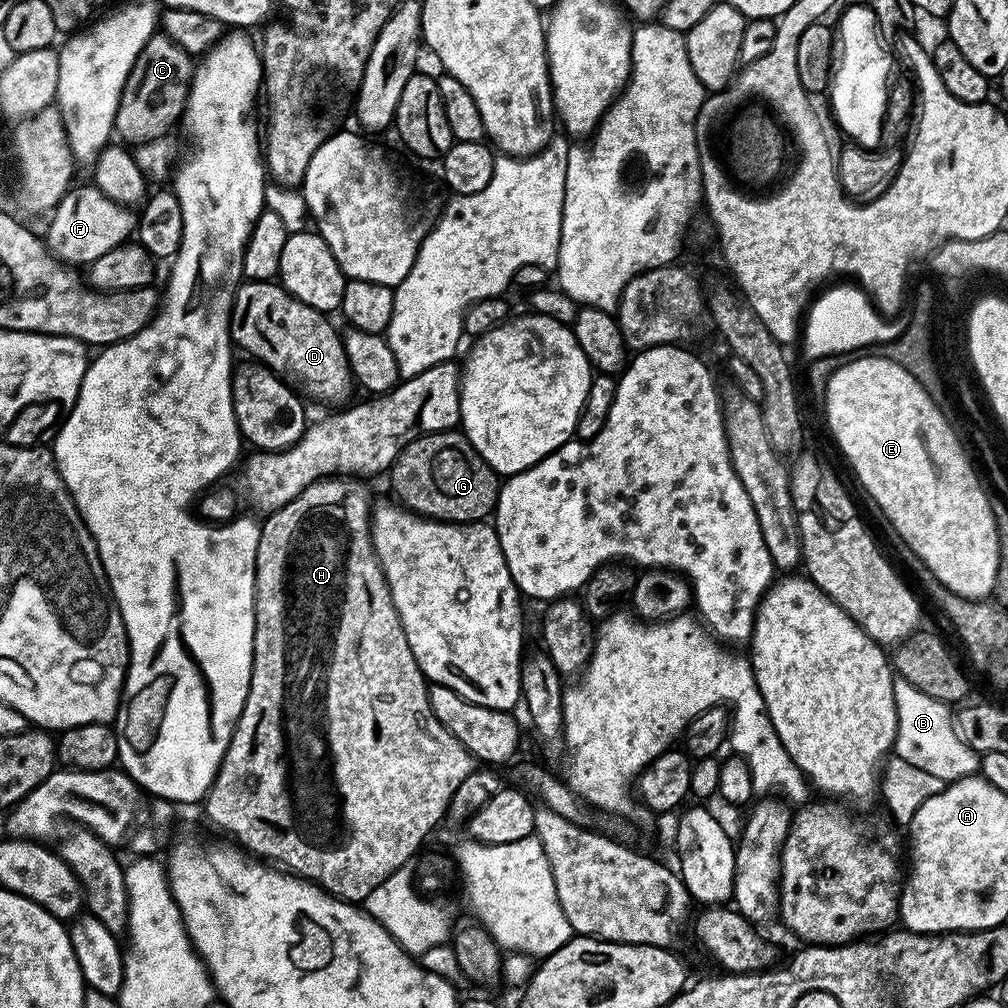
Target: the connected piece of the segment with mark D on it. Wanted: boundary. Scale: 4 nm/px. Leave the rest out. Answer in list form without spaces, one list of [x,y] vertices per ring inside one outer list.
[[[248,280],[237,287],[232,303],[232,321],[228,323],[228,330],[237,349],[245,348],[252,355],[249,357],[253,361],[263,364],[265,368],[271,368],[285,381],[293,385],[301,384],[305,397],[313,396],[324,404],[336,404],[351,394],[352,388],[354,389],[354,377],[346,358],[344,337],[339,331],[336,333],[335,326],[328,320],[331,319],[325,313],[314,310],[312,306],[306,306],[304,302],[298,302],[298,298],[291,296],[283,284],[272,280]]]

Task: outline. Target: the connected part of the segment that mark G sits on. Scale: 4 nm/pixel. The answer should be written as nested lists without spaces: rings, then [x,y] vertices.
[[[463,431],[431,432],[410,442],[400,451],[400,456],[392,463],[390,477],[395,499],[403,507],[429,520],[447,520],[450,524],[470,524],[484,522],[495,513],[496,500],[500,496],[501,477],[474,450]]]

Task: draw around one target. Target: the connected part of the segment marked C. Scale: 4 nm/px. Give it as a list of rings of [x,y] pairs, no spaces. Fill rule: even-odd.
[[[163,34],[152,36],[150,42],[146,42],[142,54],[138,54],[130,70],[130,78],[126,78],[126,86],[118,102],[115,135],[121,136],[120,140],[128,146],[154,142],[169,135],[173,131],[171,128],[181,123],[184,108],[188,105],[193,71],[193,56],[178,46],[178,42]]]

